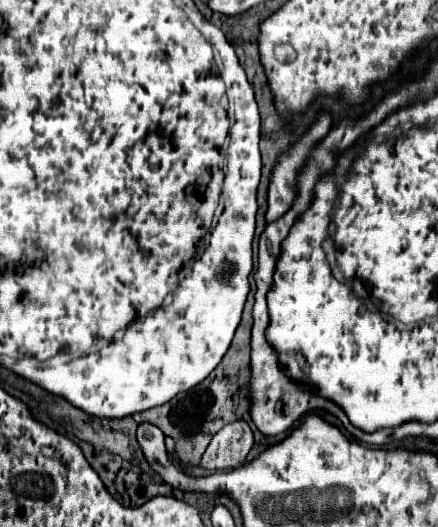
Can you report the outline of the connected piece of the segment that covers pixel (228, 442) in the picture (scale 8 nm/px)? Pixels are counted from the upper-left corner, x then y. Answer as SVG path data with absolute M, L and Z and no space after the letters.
M237 420L217 432L201 458L201 468L225 470L237 468L245 462L247 452L253 446L253 432L247 422Z

